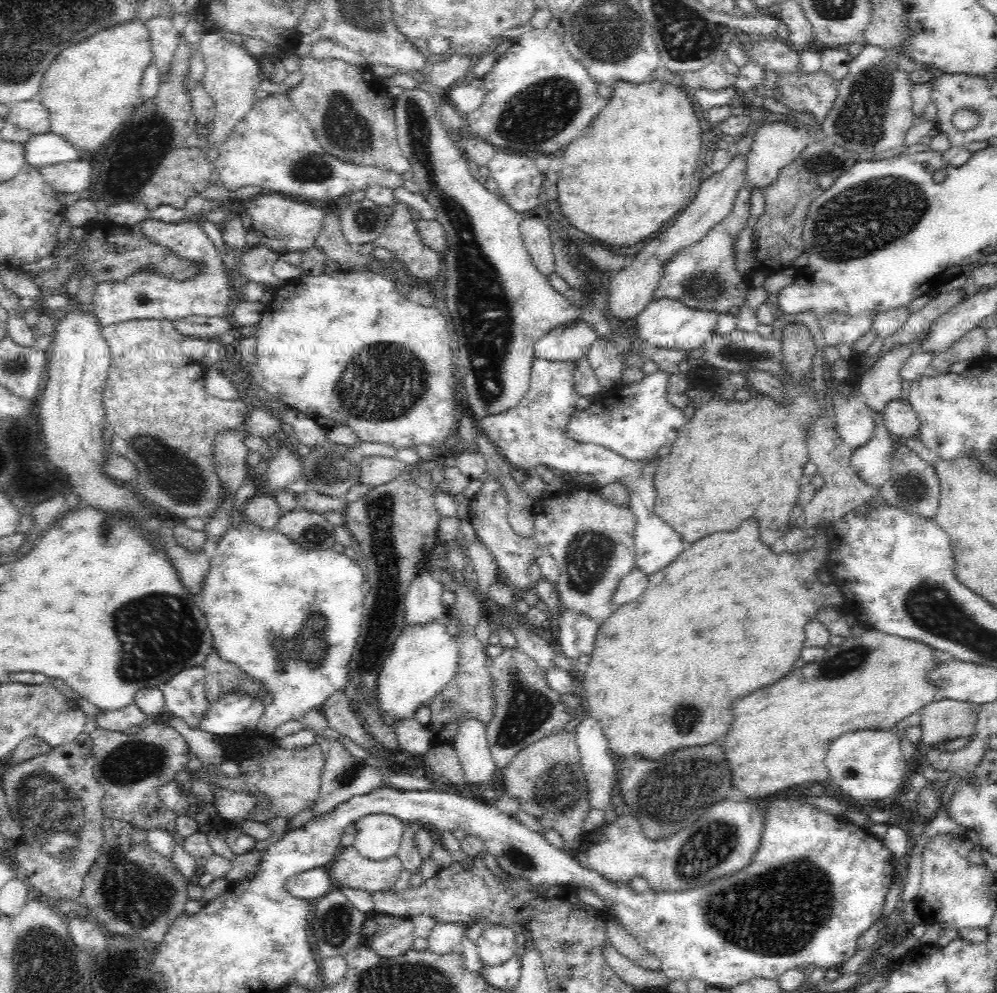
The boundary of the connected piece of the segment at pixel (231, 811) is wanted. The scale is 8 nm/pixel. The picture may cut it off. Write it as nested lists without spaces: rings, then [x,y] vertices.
[[[214,788],[214,802],[216,811],[220,813],[222,819],[234,824],[235,827],[240,827],[240,823],[249,819],[248,814],[251,814],[254,807],[253,798],[246,796],[246,794],[236,794],[236,792],[229,792],[222,790],[222,788]]]

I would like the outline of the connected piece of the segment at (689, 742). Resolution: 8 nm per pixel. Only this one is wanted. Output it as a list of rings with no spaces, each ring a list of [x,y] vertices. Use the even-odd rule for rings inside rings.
[[[750,518],[742,522],[742,526],[734,532],[716,532],[708,534],[706,538],[693,542],[692,546],[682,551],[672,564],[662,570],[649,575],[648,588],[640,598],[621,605],[614,611],[600,626],[597,632],[595,645],[591,652],[591,660],[581,675],[581,686],[584,695],[585,709],[596,720],[596,724],[602,727],[607,745],[613,755],[630,757],[638,754],[644,758],[660,758],[672,750],[678,750],[682,746],[704,746],[720,736],[724,736],[730,726],[734,724],[734,714],[732,714],[732,702],[740,696],[746,696],[762,686],[768,686],[780,678],[784,678],[788,672],[794,669],[794,662],[800,658],[801,650],[805,647],[805,626],[806,622],[816,619],[816,615],[824,607],[840,606],[843,603],[843,594],[834,588],[826,586],[818,579],[818,573],[825,569],[826,554],[828,550],[828,538],[822,528],[819,528],[815,536],[814,547],[800,554],[774,554],[766,544],[760,540],[760,530],[758,530],[758,520]]]

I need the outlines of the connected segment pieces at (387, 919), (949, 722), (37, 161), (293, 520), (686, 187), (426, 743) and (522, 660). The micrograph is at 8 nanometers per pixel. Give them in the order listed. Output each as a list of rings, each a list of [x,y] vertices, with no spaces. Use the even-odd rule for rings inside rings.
[[[374,914],[362,930],[362,941],[369,944],[380,956],[392,958],[412,948],[415,935],[408,918]]]
[[[940,698],[920,710],[921,741],[928,746],[970,737],[975,731],[979,705]]]
[[[52,131],[32,135],[25,142],[26,162],[34,168],[72,162],[80,158],[80,149]]]
[[[300,508],[285,513],[275,526],[278,532],[299,544],[302,550],[332,549],[337,543],[335,528],[323,515]]]
[[[654,81],[652,83],[642,83],[635,85],[630,82],[617,82],[611,99],[607,101],[606,108],[598,114],[598,118],[592,122],[592,126],[588,130],[584,130],[584,134],[580,138],[576,137],[570,146],[565,146],[559,154],[562,162],[562,168],[557,172],[557,202],[560,210],[566,216],[568,222],[578,228],[580,232],[584,232],[588,236],[592,236],[597,244],[608,244],[608,246],[616,246],[616,248],[626,248],[634,246],[638,242],[650,240],[654,232],[658,232],[664,224],[668,224],[676,214],[680,214],[688,204],[688,196],[696,185],[694,181],[694,170],[698,159],[700,158],[700,148],[702,146],[702,130],[700,122],[692,108],[692,102],[686,97],[686,90],[680,86],[675,86],[674,81],[662,83]]]
[[[416,717],[394,719],[399,751],[412,755],[425,755],[434,745],[434,736]]]
[[[503,649],[490,661],[489,671],[496,708],[486,732],[490,754],[500,781],[503,770],[519,750],[550,735],[561,733],[572,717],[570,709],[561,699],[561,694],[548,686],[546,671],[542,670],[533,658],[520,650]]]

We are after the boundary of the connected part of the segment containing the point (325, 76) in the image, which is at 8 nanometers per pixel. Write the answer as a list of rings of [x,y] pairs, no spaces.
[[[311,54],[300,58],[298,70],[303,74],[302,80],[295,87],[286,88],[285,94],[292,106],[307,119],[318,145],[326,153],[354,165],[372,166],[403,177],[408,175],[408,160],[402,156],[396,144],[393,104],[384,97],[385,88],[372,70],[340,59],[318,60]]]

